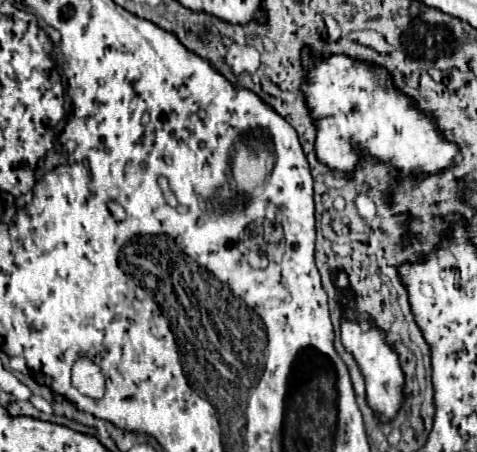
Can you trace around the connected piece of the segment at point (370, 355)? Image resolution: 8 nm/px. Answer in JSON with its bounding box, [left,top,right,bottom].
[342,320,404,422]

